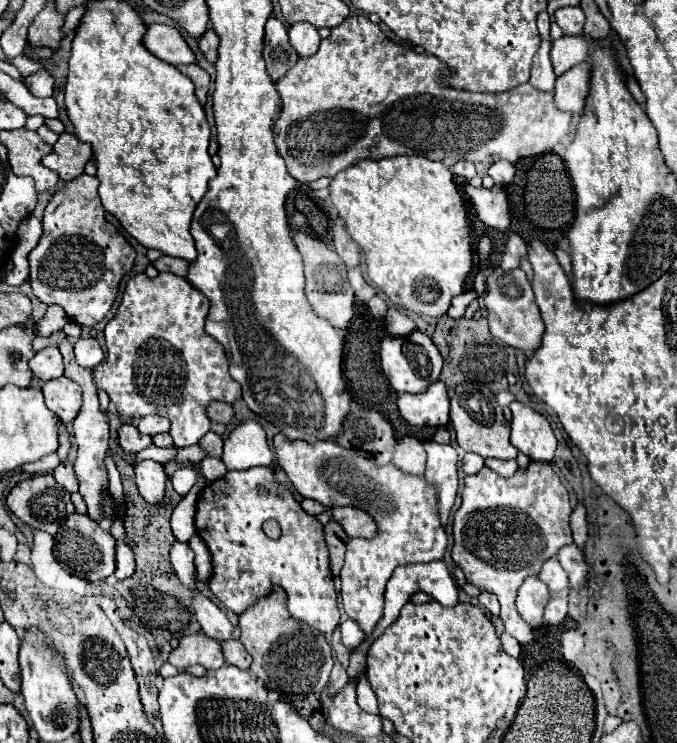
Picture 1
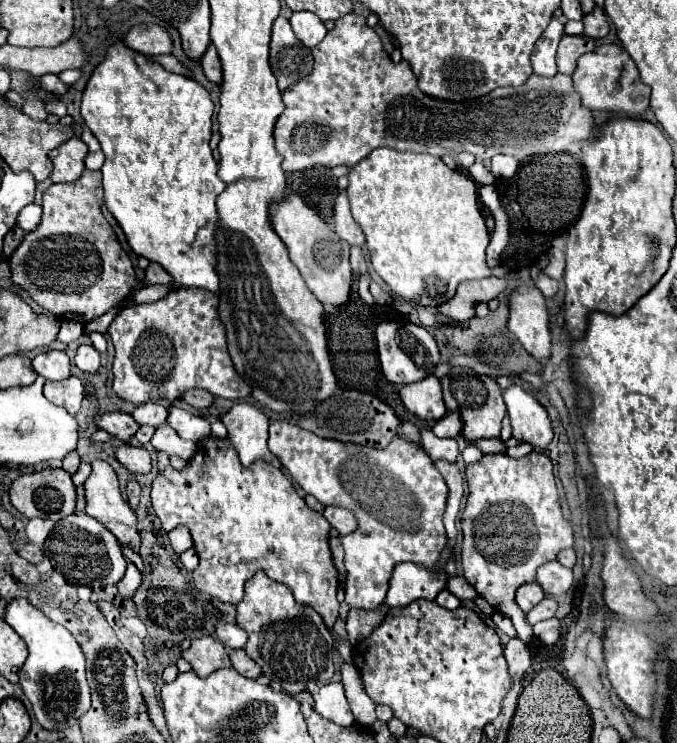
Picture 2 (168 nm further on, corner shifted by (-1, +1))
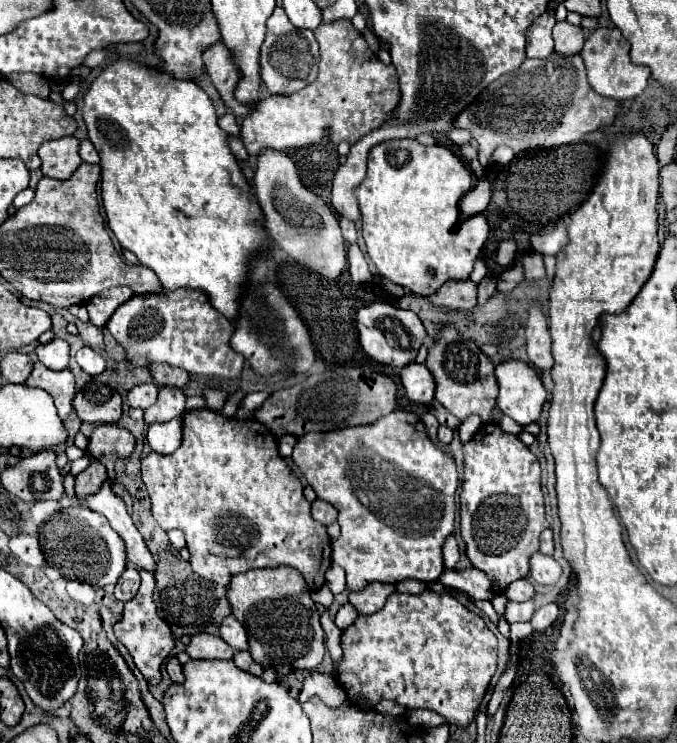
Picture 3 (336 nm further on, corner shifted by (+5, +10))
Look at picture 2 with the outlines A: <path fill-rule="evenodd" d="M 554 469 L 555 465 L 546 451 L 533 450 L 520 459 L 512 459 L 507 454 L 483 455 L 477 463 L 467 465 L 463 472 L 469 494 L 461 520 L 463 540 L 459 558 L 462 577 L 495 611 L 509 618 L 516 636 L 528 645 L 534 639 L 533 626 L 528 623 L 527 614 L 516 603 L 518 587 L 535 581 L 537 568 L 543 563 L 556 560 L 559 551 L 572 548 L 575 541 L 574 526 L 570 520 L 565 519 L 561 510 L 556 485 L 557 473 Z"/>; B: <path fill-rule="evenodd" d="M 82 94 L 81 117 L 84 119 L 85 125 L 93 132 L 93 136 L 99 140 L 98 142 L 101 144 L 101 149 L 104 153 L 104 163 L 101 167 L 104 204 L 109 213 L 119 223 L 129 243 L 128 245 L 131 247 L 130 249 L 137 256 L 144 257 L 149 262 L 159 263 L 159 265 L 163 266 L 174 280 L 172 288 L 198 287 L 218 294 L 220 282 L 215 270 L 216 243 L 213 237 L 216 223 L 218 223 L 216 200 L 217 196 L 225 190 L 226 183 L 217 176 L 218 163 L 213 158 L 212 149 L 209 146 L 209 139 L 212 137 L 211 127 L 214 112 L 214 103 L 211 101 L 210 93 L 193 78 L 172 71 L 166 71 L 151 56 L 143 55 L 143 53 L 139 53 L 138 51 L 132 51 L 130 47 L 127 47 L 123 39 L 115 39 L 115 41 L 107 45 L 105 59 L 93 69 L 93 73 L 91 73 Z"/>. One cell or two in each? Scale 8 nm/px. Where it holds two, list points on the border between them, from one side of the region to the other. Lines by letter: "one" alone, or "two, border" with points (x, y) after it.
A: one
B: one

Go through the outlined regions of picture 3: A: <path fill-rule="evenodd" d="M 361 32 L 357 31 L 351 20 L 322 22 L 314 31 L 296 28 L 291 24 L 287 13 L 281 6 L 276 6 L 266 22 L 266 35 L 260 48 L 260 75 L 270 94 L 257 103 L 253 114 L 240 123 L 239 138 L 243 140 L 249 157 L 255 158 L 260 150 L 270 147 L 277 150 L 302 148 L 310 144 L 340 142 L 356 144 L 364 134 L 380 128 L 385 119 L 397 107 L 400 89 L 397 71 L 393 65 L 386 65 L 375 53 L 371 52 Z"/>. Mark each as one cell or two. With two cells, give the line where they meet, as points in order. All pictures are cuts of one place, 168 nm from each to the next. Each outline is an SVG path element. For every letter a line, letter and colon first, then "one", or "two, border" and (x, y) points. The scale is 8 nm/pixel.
A: two, border (314, 31), (313, 35), (318, 43), (320, 56), (316, 77), (294, 93), (281, 96)

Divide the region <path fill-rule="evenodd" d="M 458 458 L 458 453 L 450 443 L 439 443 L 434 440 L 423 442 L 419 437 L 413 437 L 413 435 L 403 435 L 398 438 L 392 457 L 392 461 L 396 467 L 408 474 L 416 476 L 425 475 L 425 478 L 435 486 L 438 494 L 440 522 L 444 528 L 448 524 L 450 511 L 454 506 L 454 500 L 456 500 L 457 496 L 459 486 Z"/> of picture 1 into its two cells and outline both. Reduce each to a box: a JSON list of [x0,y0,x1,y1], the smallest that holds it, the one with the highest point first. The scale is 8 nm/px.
[[392,435,427,475],[423,440,459,528]]

